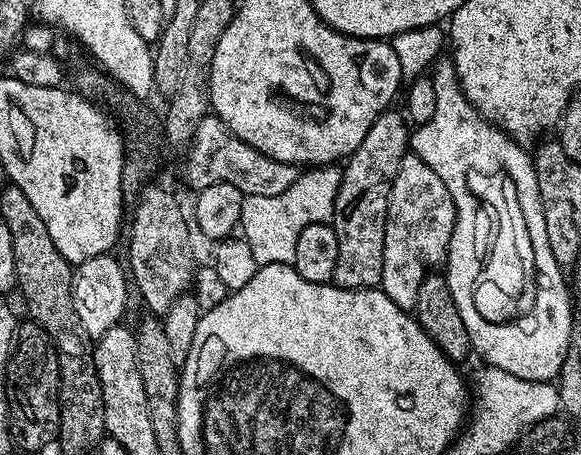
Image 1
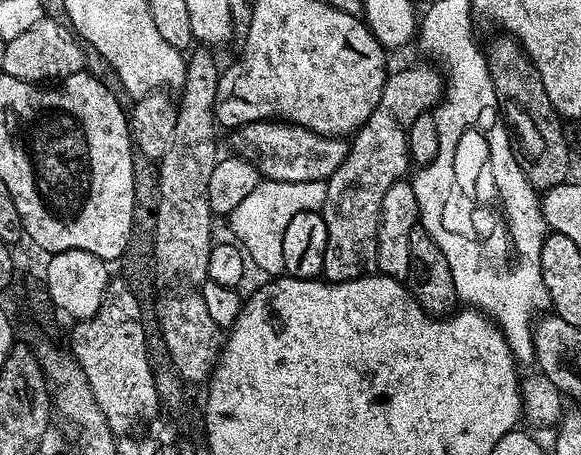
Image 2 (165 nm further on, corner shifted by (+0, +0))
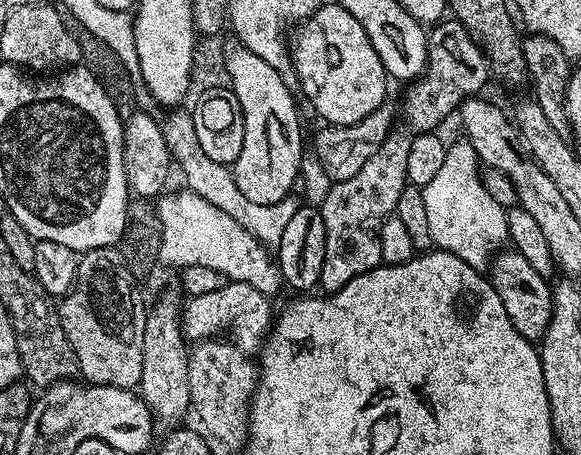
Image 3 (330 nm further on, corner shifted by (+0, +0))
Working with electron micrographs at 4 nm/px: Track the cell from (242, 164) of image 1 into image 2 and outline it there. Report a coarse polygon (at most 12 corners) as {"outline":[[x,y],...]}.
{"outline":[[276,120],[231,133],[264,180],[327,181],[349,141]]}

